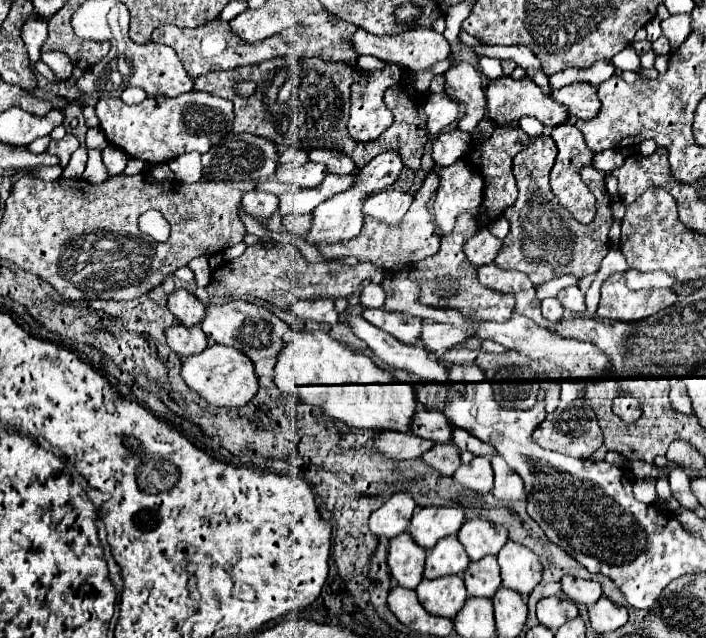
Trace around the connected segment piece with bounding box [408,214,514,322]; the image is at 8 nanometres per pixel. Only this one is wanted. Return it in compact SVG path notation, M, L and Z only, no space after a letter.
M460 214L456 218L456 226L454 226L452 234L442 236L440 250L432 258L420 260L420 266L412 266L408 270L408 278L420 282L420 300L426 306L440 306L442 310L456 308L456 310L460 310L460 314L468 314L468 318L478 320L478 322L484 322L484 320L506 322L514 312L514 298L482 286L476 276L476 266L472 266L472 262L468 262L466 254L462 252L464 242L468 238L472 238L472 234L478 232L482 222L484 222L484 218Z

